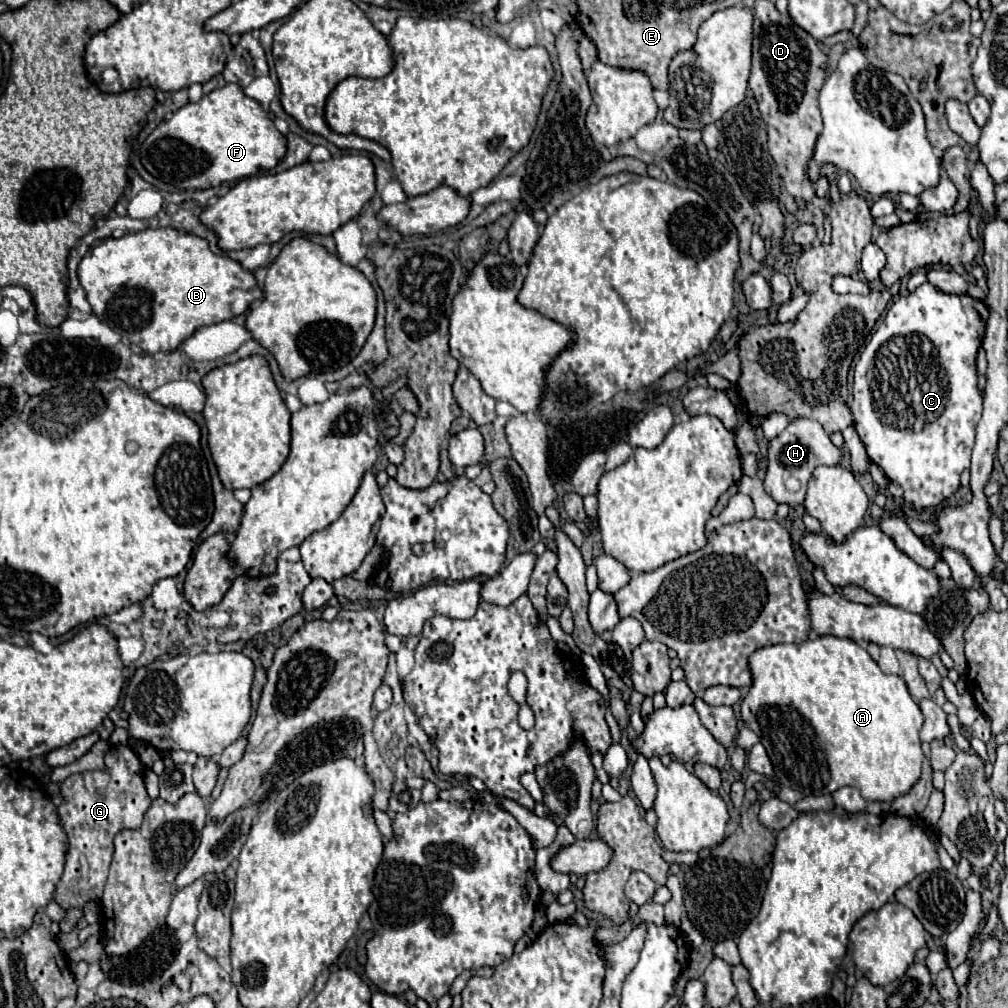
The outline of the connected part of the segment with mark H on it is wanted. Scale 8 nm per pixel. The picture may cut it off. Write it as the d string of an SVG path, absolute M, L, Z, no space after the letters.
M807 418L793 420L773 442L769 442L769 458L767 458L769 468L765 476L765 492L773 496L773 500L779 504L781 502L789 506L803 504L807 482L813 470L821 464L837 466L841 458L843 458L843 450L831 442L829 434L823 430L819 422L807 420Z

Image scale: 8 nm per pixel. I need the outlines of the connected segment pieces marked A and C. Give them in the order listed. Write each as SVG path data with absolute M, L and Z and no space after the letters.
M819 636L815 640L805 640L803 644L775 644L775 646L759 648L749 658L749 666L753 668L753 688L741 702L741 718L753 732L759 734L761 744L765 746L771 762L773 762L773 768L775 768L775 774L777 774L781 786L787 786L787 788L807 794L807 796L809 794L827 796L827 794L833 794L835 790L839 790L841 786L855 786L861 790L861 796L867 802L891 802L897 796L903 796L905 792L909 792L913 788L913 784L917 784L917 780L921 778L921 768L923 768L923 758L925 758L925 754L921 750L921 740L919 740L919 730L923 728L923 722L925 722L923 714L921 714L919 706L915 704L915 700L911 698L911 694L907 692L903 678L881 672L877 662L871 660L871 656L867 654L867 650L863 646L855 644L853 640L845 640L845 638Z
M925 282L909 296L891 304L883 324L871 336L871 342L865 346L855 366L851 406L855 430L863 440L871 462L875 462L891 482L905 490L903 500L915 510L941 506L943 500L951 498L961 488L961 474L969 468L975 428L983 408L983 392L977 388L975 362L987 318L989 310L981 300L971 298L969 294L943 294Z

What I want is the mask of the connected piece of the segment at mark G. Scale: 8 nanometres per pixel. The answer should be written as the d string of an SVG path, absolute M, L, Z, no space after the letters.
M121 746L121 754L117 748L109 750L105 756L105 770L73 774L61 782L61 796L65 802L59 806L59 822L69 836L69 850L63 878L55 890L55 902L63 910L83 908L87 902L103 896L115 834L139 828L151 806L141 774L143 764L139 756L129 746Z

